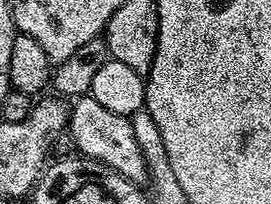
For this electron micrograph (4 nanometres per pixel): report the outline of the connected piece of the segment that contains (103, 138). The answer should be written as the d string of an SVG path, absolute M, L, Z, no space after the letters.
M84 96L75 103L70 115L70 133L76 141L77 151L85 158L95 158L112 170L116 170L122 177L131 182L143 183L143 178L149 177L147 160L144 159L142 148L134 136L131 118L123 118L121 114L110 112L110 108L102 108L98 100L91 96Z

